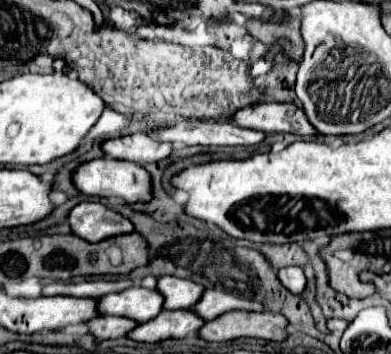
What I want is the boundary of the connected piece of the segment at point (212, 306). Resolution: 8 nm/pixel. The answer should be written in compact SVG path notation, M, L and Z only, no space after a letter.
M204 290L200 302L196 302L196 306L190 306L188 310L196 310L196 314L200 314L200 318L206 320L214 320L224 312L230 310L252 310L252 312L262 312L264 306L258 304L256 300L244 300L238 298L234 294L228 292L220 292L220 290Z

